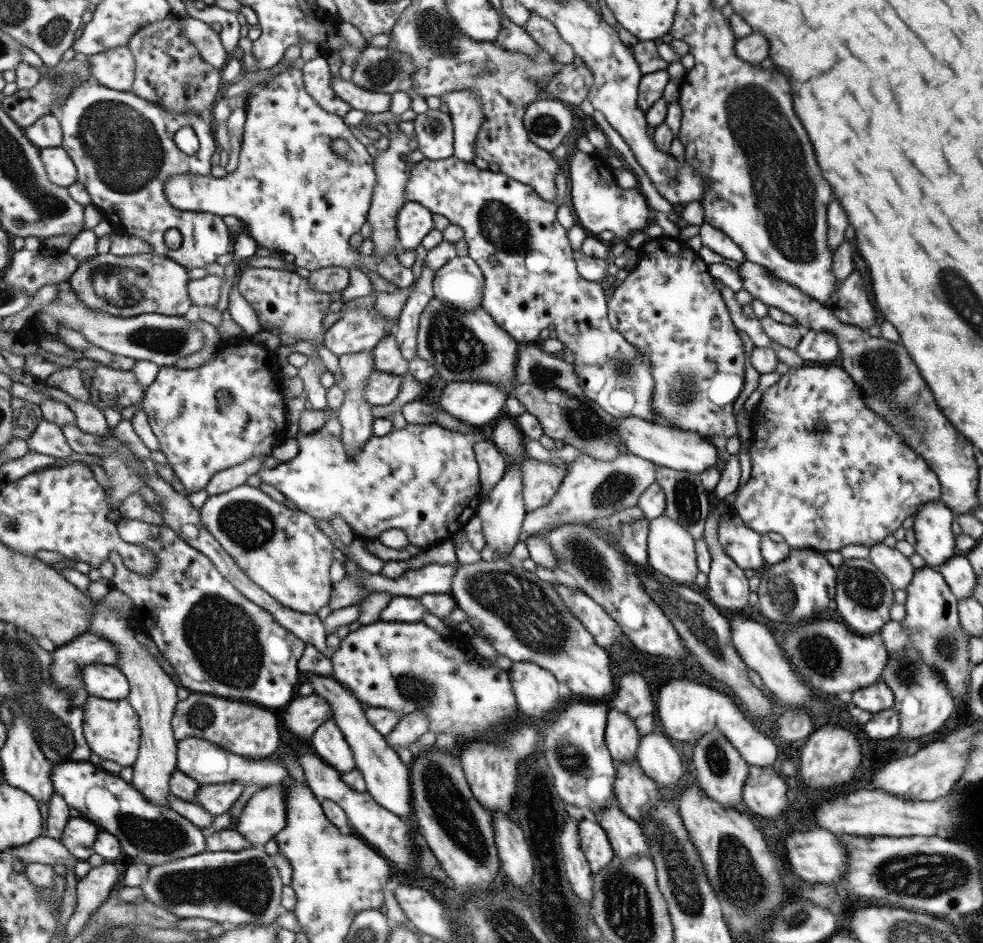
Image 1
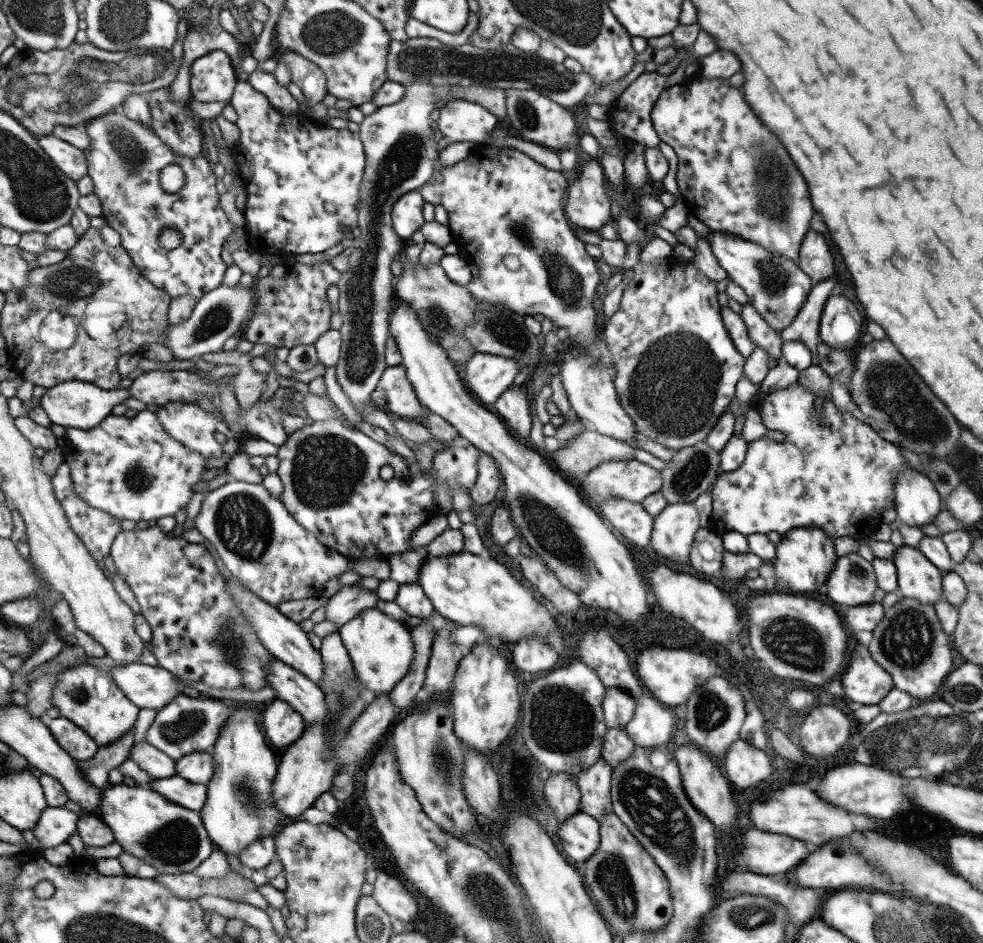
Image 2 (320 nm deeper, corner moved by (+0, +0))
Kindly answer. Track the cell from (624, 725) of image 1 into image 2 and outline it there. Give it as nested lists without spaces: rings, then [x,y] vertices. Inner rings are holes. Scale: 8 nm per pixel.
[[[619,688],[606,689],[601,704],[605,727],[623,729],[633,716],[635,703],[629,694]]]

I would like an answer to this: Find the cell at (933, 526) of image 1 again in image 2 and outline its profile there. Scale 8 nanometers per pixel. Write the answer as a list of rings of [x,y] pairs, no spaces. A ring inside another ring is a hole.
[[[903,469],[895,478],[893,488],[893,507],[899,522],[921,528],[924,524],[933,524],[935,515],[941,510],[941,500],[930,480],[915,469]]]

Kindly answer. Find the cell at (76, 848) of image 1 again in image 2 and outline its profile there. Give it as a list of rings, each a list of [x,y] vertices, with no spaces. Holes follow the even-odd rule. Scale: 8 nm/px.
[[[64,806],[45,807],[31,833],[44,848],[65,844],[76,832],[78,818],[76,812],[69,811]]]

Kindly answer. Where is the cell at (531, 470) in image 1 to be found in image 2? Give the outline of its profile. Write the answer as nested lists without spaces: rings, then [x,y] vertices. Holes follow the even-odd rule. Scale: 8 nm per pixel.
[[[584,427],[571,442],[564,444],[564,446],[552,452],[549,460],[553,468],[564,477],[569,475],[573,478],[581,479],[585,473],[588,473],[592,468],[595,468],[602,462],[627,461],[631,459],[635,449],[636,447],[629,443],[615,440],[615,437],[605,436],[604,434],[591,431],[589,428]]]

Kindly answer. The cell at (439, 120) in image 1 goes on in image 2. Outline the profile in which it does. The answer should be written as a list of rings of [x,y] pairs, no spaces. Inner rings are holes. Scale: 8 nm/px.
[[[463,99],[447,101],[439,109],[434,128],[453,142],[481,143],[497,124],[497,117],[476,102]]]

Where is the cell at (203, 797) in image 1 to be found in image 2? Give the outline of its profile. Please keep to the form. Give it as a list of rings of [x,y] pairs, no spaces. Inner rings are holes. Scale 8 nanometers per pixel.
[[[177,775],[153,779],[147,787],[190,811],[199,812],[205,799],[205,785],[188,783]]]

